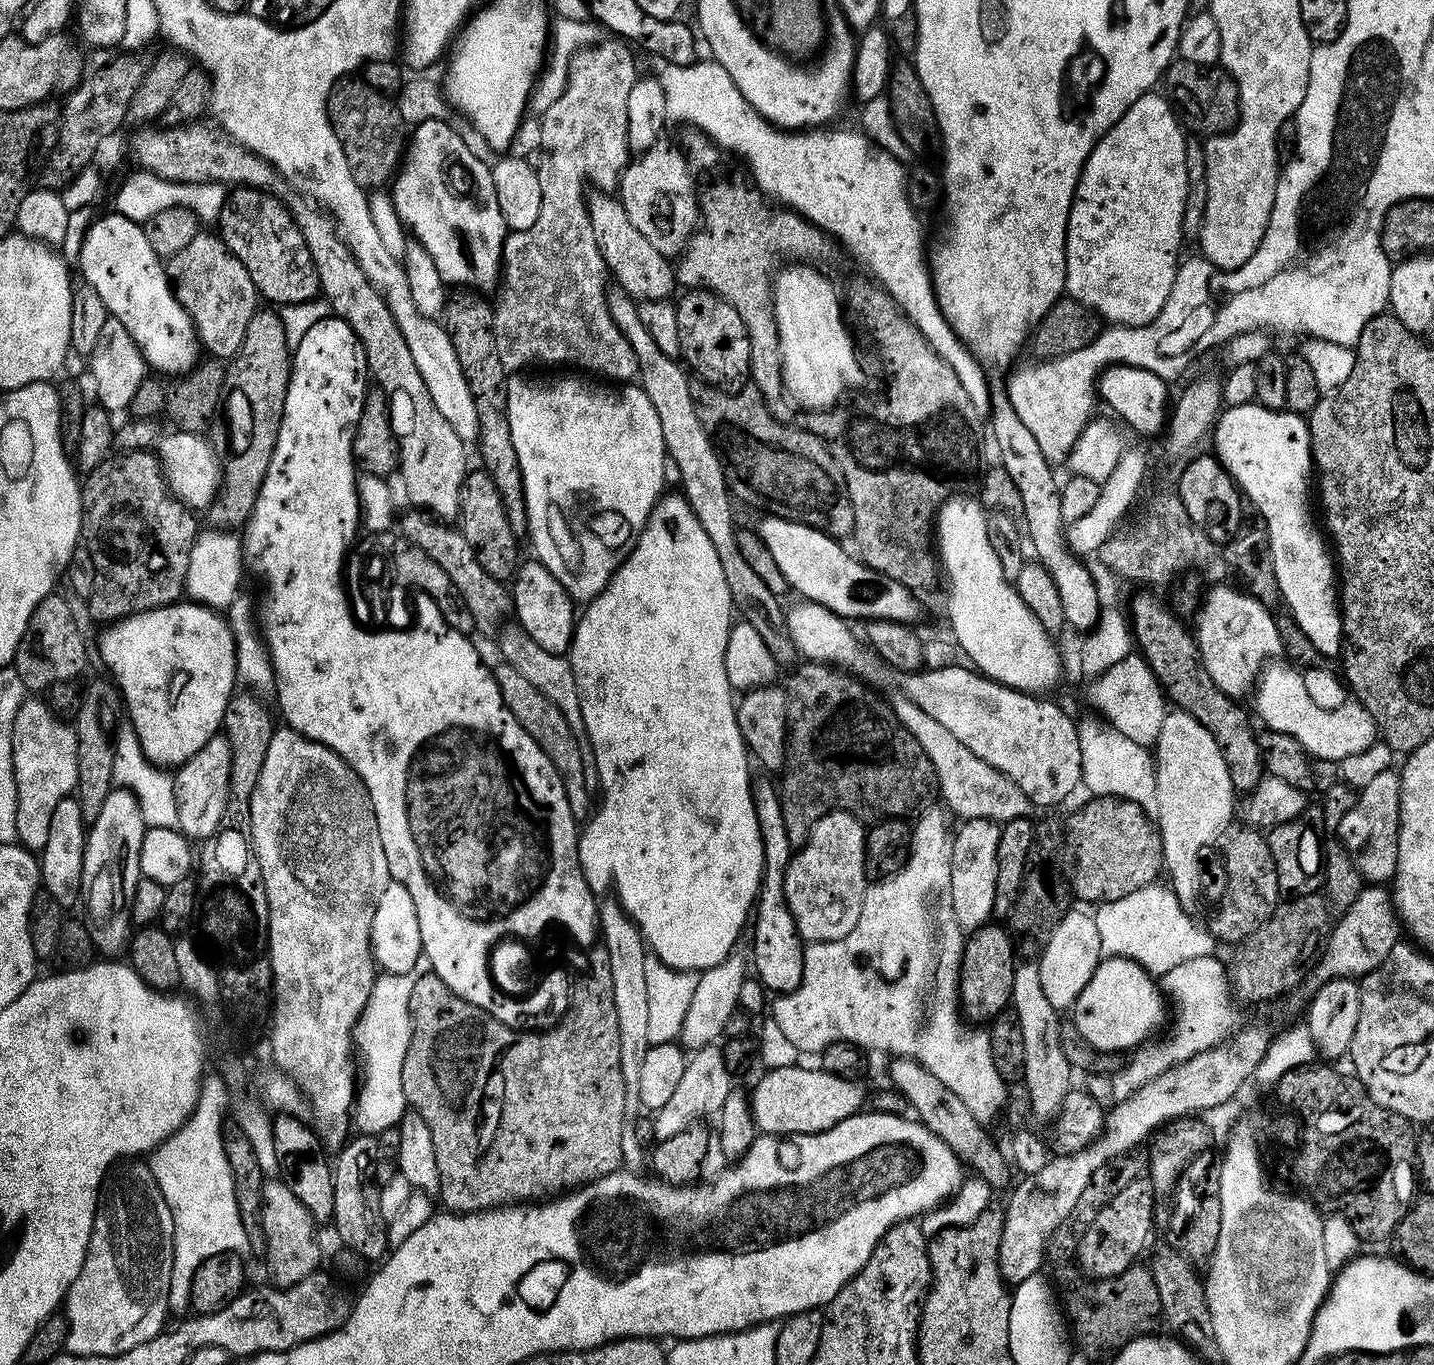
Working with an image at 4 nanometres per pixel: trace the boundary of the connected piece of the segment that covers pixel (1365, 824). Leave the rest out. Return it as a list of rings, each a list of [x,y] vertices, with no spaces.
[[[1376,772],[1364,784],[1364,789],[1355,797],[1352,809],[1340,819],[1338,839],[1344,851],[1352,857],[1358,874],[1369,885],[1384,886],[1396,875],[1395,863],[1363,864],[1364,844],[1376,844],[1380,852],[1395,849],[1396,839],[1400,833],[1400,777],[1393,772]]]

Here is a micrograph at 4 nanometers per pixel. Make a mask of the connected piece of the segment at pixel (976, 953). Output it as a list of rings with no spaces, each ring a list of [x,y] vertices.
[[[996,922],[983,924],[976,932],[971,933],[963,941],[963,952],[960,960],[959,971],[959,1011],[963,1019],[984,1020],[990,1022],[1009,1007],[1012,998],[1012,983],[1016,973],[1016,964],[1012,960],[1012,948],[1014,949],[1014,940],[1007,927],[996,925]]]

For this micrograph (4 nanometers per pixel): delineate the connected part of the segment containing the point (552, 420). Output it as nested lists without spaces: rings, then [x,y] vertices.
[[[512,374],[507,377],[508,421],[510,422],[510,440],[514,444],[514,451],[521,470],[521,486],[524,488],[525,518],[528,520],[527,538],[532,539],[532,548],[536,551],[535,559],[557,579],[565,592],[573,601],[584,600],[591,602],[600,595],[616,569],[622,563],[621,553],[616,553],[624,543],[633,539],[634,533],[643,528],[651,514],[656,501],[660,499],[664,488],[664,464],[666,453],[662,438],[662,422],[658,422],[658,410],[654,410],[654,402],[643,390],[643,387],[628,382],[615,392],[612,388],[599,388],[596,384],[587,384],[584,380],[575,380],[572,376],[564,376],[561,380],[552,380],[549,384],[539,384],[536,380],[527,380],[527,375]]]

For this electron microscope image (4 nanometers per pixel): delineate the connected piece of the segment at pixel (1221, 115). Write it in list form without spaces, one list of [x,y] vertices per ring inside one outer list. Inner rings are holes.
[[[1173,59],[1162,77],[1162,88],[1167,99],[1174,105],[1179,119],[1189,129],[1192,127],[1194,131],[1201,132],[1201,134],[1196,133],[1201,137],[1207,138],[1231,132],[1240,123],[1238,86],[1223,67]]]

